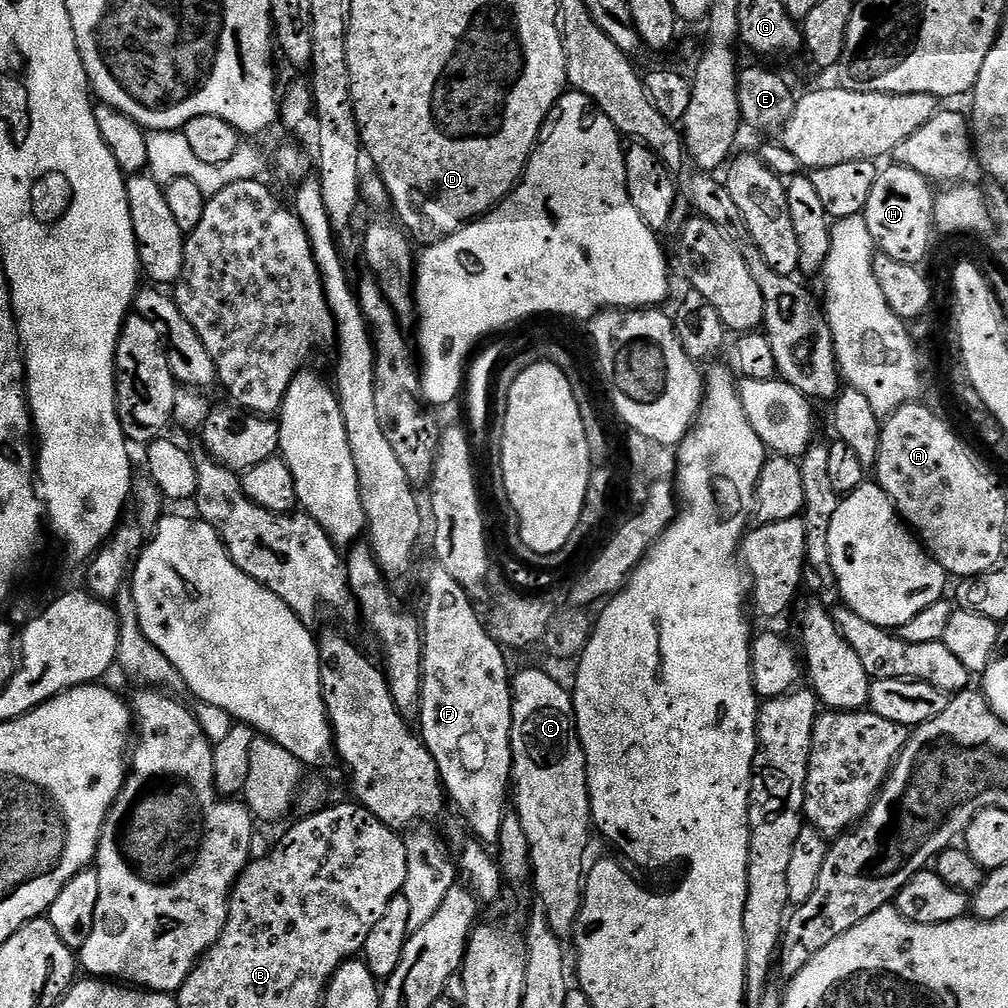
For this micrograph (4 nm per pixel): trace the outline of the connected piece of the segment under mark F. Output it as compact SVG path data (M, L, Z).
M433 566L424 580L424 596L428 601L424 604L424 616L422 612L422 631L424 634L424 661L422 662L422 698L420 699L420 715L418 724L424 727L422 739L434 762L440 771L440 782L444 785L447 799L460 811L462 819L468 823L468 828L473 837L485 846L492 846L500 839L502 818L510 804L510 785L512 783L512 682L510 671L508 672L508 660L505 649L501 648L493 638L491 631L480 621L476 608L472 605L473 597L455 578L442 567Z

